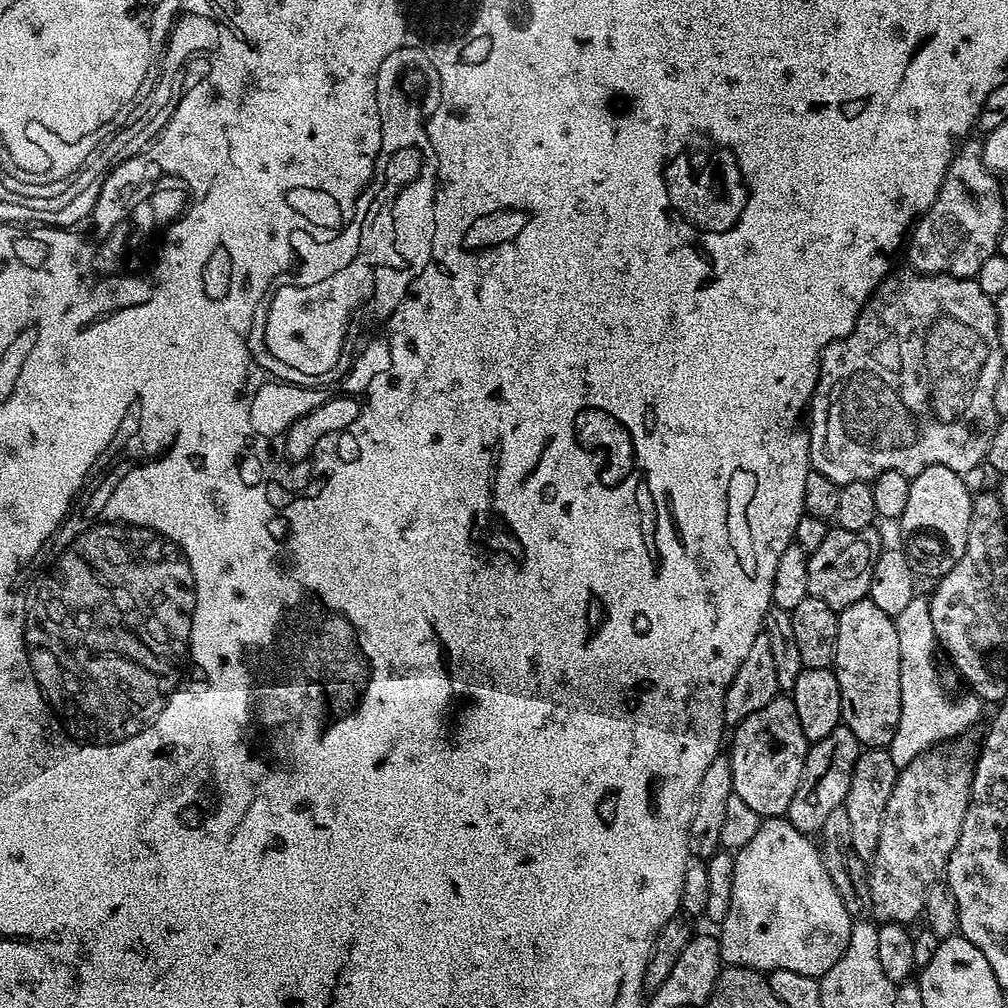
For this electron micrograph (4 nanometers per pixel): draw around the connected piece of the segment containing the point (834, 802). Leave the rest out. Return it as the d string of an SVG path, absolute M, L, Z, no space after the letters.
M843 723L830 730L826 738L815 741L809 747L798 790L794 790L794 798L790 798L786 813L788 821L799 832L819 833L831 811L844 807L844 799L850 790L850 778L854 774L854 762L858 762L861 751L862 745L858 738L854 738L854 730L850 730Z

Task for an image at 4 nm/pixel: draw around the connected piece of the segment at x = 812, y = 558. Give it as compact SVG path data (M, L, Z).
M833 527L826 534L822 546L810 553L808 558L808 595L822 598L826 606L845 608L865 599L870 586L872 567L882 551L880 536L875 527L866 530L846 530Z

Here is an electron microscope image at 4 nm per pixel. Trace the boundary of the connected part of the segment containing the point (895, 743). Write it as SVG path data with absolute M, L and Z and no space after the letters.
M918 594L909 602L905 608L902 609L902 614L895 616L896 629L898 630L898 658L900 659L900 713L898 714L898 726L894 730L894 738L891 744L888 745L888 753L890 758L894 758L897 769L904 768L910 762L914 762L914 758L921 756L923 752L927 752L937 746L943 745L945 742L952 742L955 736L963 734L967 728L972 728L980 720L980 707L982 707L982 701L979 696L975 694L967 694L968 696L960 696L955 700L950 693L944 689L944 684L940 681L940 672L936 669L936 652L938 653L938 645L936 643L936 635L934 634L934 622L930 618L930 606L928 605L928 596L924 594Z

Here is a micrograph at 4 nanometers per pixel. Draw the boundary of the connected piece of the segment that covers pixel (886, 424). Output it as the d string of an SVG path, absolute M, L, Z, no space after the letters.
M904 266L904 269L893 270L885 276L884 281L872 292L872 297L864 303L864 308L860 312L860 316L856 319L854 330L849 336L844 336L824 350L824 355L820 357L820 377L816 379L816 390L812 393L810 401L810 416L812 412L812 437L806 440L806 451L811 464L815 471L826 474L826 478L830 478L830 482L835 484L849 484L850 482L862 482L867 480L871 482L878 474L882 474L882 470L898 470L902 474L906 474L909 478L922 474L922 470L926 470L930 466L946 466L950 470L963 474L968 470L983 465L988 455L988 447L992 441L992 436L996 433L998 417L994 410L994 385L998 382L998 370L1002 370L1002 362L1006 357L1002 354L1002 350L998 346L998 326L996 325L996 305L993 297L988 296L982 290L982 286L974 278L965 278L962 276L925 276L922 272L917 272L911 267Z

